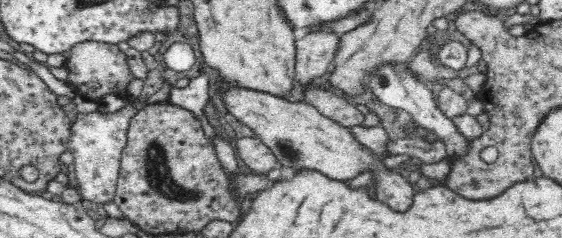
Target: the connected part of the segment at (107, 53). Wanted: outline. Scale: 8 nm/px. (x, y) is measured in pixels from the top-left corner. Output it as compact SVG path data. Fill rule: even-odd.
M86 41L74 45L68 52L65 68L68 70L67 81L76 89L76 92L87 99L98 102L106 94L117 95L127 86L134 74L129 70L126 54L122 53L118 45L105 42Z

